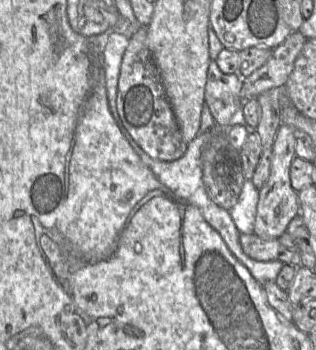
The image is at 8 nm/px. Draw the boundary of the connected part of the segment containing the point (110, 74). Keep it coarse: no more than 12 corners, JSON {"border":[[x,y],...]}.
{"border":[[112,30],[102,54],[105,88],[111,113],[116,110],[126,34]]}

